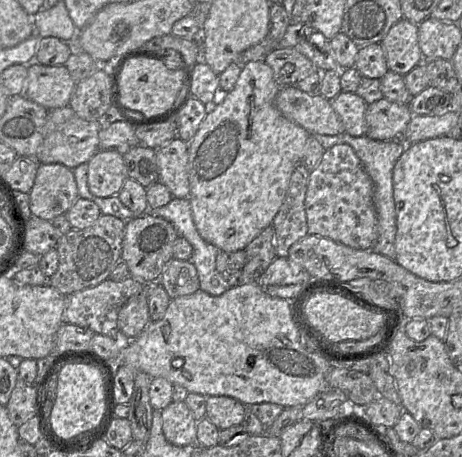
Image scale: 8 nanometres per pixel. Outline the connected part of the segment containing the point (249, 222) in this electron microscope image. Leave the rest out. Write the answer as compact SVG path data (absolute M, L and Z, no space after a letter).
M250 61L243 64L239 78L234 88L222 93L219 99L210 106L205 118L199 126L198 131L189 142L188 175L190 182L190 194L188 199L191 204L194 224L201 237L208 243L217 247L221 252L231 254L238 250L244 250L265 228L271 226L274 217L278 213L286 197L291 176L298 164L303 162L307 141L310 133L303 127L287 119L276 108L275 97L280 89L275 81L272 68L265 61Z

